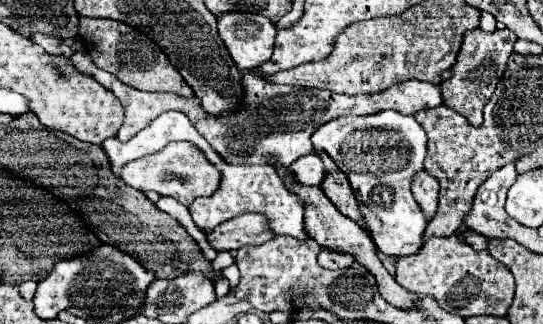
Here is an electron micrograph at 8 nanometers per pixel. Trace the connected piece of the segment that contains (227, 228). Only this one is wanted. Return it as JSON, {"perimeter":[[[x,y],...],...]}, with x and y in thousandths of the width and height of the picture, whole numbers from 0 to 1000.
{"perimeter":[[[453,657],[394,701],[379,738],[398,775],[431,775],[449,756],[483,756],[501,731],[505,719],[494,707],[486,664]]]}

